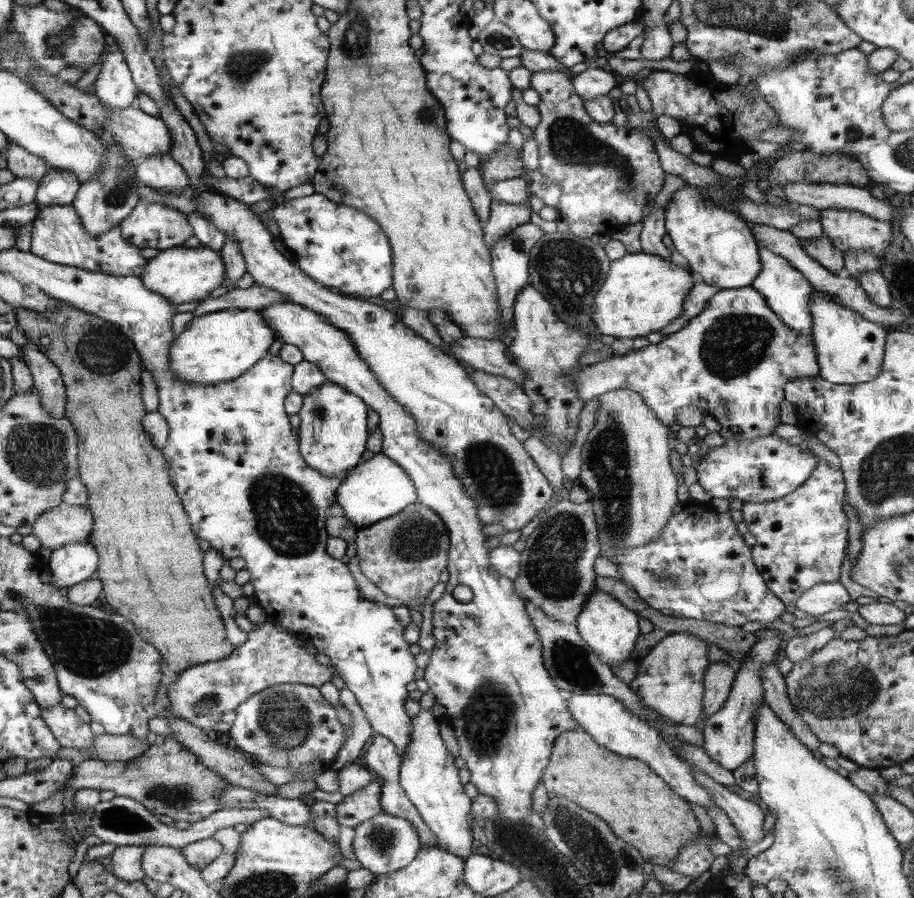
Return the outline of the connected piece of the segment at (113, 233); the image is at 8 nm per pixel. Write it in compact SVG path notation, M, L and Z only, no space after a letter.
M71 204L40 206L28 229L31 232L29 251L48 262L104 274L140 277L149 261L142 256L142 248L125 238L120 226L112 227L106 233L91 235Z

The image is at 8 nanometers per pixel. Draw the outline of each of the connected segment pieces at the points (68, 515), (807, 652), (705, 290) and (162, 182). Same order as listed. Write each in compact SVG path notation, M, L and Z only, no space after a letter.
M62 502L48 510L32 525L32 534L40 539L41 546L55 551L68 543L82 542L93 532L95 518L91 510Z
M826 627L816 633L799 635L788 639L788 644L784 648L784 654L792 663L800 663L810 657L810 655L822 650L828 641L834 639L835 632L831 627Z
M696 280L692 290L688 293L687 300L684 301L683 313L678 318L675 318L674 322L671 322L663 329L661 328L659 332L663 333L664 337L678 332L685 323L698 316L706 308L708 300L720 289L720 287L714 286L713 284Z
M170 153L136 162L135 174L140 183L155 188L158 192L181 192L191 182L188 172Z

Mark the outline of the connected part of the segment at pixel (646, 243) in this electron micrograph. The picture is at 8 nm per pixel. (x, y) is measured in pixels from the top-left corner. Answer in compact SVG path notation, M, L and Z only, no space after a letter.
M655 208L642 221L640 235L642 251L648 254L657 254L662 258L671 259L671 250L664 244L665 230L665 209Z

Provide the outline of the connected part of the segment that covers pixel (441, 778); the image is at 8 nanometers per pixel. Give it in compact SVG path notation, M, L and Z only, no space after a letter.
M431 708L420 709L418 714L411 718L411 731L409 732L409 743L405 746L405 755L399 768L399 783L405 790L407 797L418 809L424 822L430 830L438 837L440 848L448 854L456 857L468 858L472 856L472 831L470 824L471 817L471 798L466 794L464 785L460 782L458 775L459 769L454 765L455 757L450 754L442 738L439 719L434 716Z

